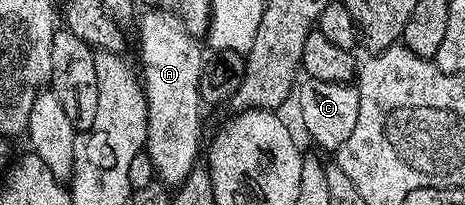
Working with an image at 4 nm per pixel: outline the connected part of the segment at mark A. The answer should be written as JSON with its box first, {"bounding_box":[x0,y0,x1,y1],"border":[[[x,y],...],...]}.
{"bounding_box":[139,16,203,188],"border":[[[172,16],[161,17],[165,18],[145,18],[141,22],[141,70],[139,66],[139,74],[143,79],[145,103],[149,113],[144,153],[151,156],[154,175],[166,186],[176,188],[187,180],[190,172],[193,171],[193,167],[198,165],[197,153],[200,150],[202,153],[203,150],[203,142],[201,146],[202,43],[191,37],[176,18]]]}

